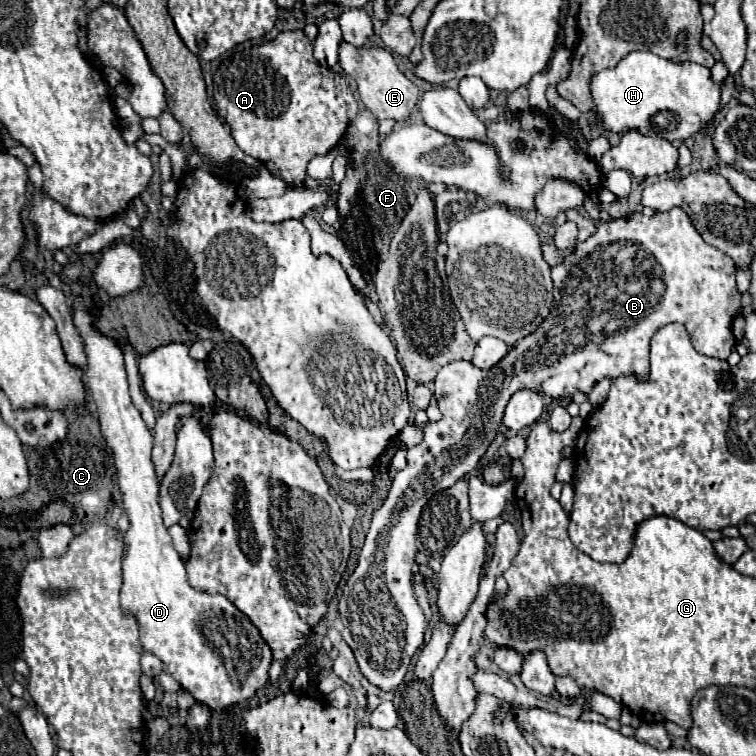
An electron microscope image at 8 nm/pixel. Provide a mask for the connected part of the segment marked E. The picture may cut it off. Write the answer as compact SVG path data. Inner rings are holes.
M341 43L339 49L339 65L343 67L345 73L355 77L359 97L363 105L379 119L393 119L397 123L403 123L411 117L417 101L419 101L419 91L417 87L397 69L391 51L387 49L359 49L347 43Z

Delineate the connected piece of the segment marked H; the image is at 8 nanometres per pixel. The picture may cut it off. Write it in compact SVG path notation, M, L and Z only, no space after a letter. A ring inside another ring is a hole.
M633 51L613 69L593 73L589 89L597 127L615 135L637 129L641 135L667 141L683 141L695 135L717 113L721 97L721 89L713 83L707 67L697 63L677 65L651 51Z

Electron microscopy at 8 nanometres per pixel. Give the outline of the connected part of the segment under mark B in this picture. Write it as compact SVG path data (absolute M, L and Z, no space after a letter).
M683 209L655 213L653 217L629 213L609 223L601 223L585 243L577 243L573 253L551 269L551 277L555 295L551 317L547 317L535 333L519 341L515 349L509 349L507 357L503 357L495 369L481 371L469 361L453 361L437 373L433 393L443 419L425 425L423 443L407 451L407 467L395 475L385 503L373 515L357 569L349 577L339 599L339 613L345 625L341 635L355 655L359 671L381 691L397 691L415 651L423 645L427 621L413 591L411 571L417 553L417 523L421 511L435 493L449 489L477 467L479 459L495 439L501 427L503 409L515 391L529 389L559 399L571 397L575 391L589 395L593 385L603 377L615 379L635 373L643 379L647 375L649 339L657 329L673 321L685 325L695 349L703 355L727 359L737 343L731 329L733 319L741 311L741 293L735 285L735 263L729 255L703 241Z

